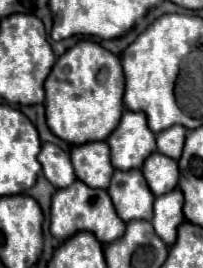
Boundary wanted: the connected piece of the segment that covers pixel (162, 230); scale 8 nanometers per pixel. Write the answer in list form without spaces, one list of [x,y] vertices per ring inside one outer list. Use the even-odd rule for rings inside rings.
[[[171,190],[169,194],[161,194],[155,198],[155,214],[153,214],[153,228],[157,236],[171,246],[177,238],[177,228],[183,222],[183,194],[181,190]]]

